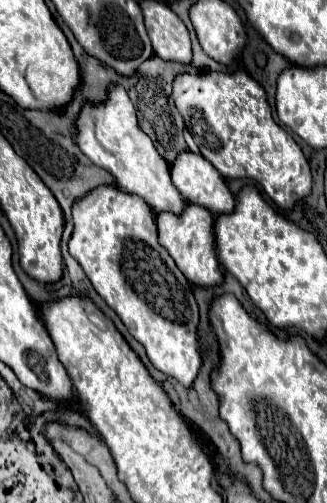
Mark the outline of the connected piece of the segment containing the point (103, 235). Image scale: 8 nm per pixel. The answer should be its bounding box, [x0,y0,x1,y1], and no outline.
[69,185,203,387]

